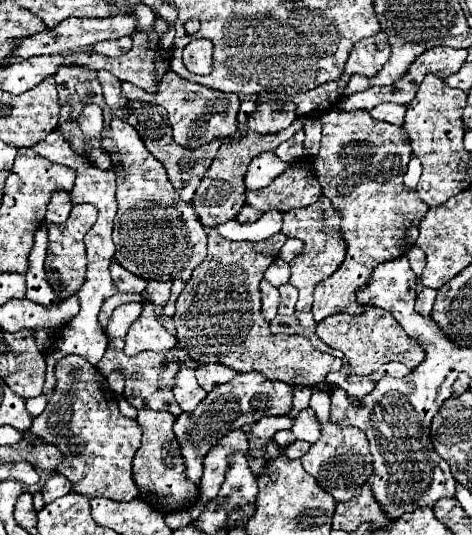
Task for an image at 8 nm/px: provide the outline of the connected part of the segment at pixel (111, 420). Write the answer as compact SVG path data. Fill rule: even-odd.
M79 355L61 357L55 365L55 379L57 379L57 383L55 383L53 395L51 395L45 411L33 419L31 433L35 433L37 437L41 437L49 443L57 443L61 447L67 461L59 467L59 473L63 473L73 483L73 491L77 491L85 497L109 497L113 501L135 499L139 495L139 491L137 491L137 485L131 475L131 467L133 467L131 461L141 445L139 423L135 419L127 419L125 415L121 415L121 411L117 407L117 395L113 395L113 391L105 383L105 375L99 373L97 367L93 367L87 359L83 359Z

